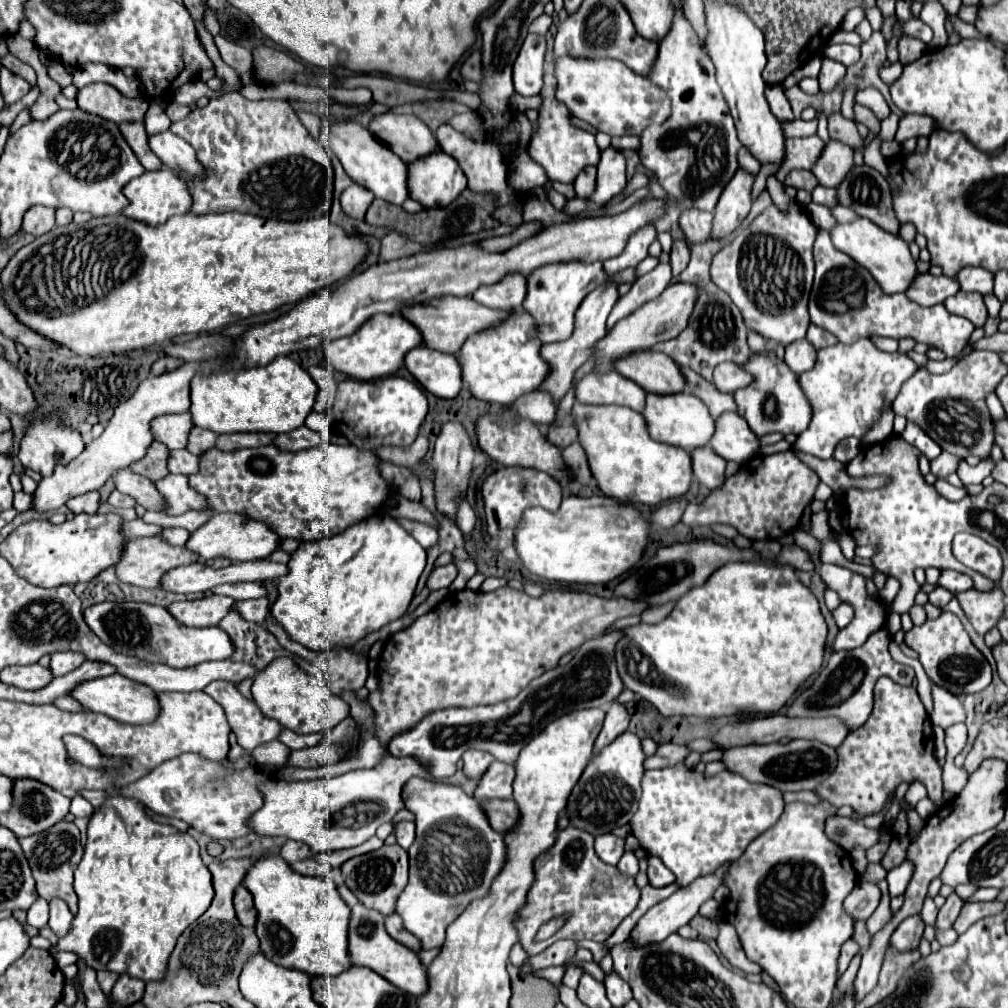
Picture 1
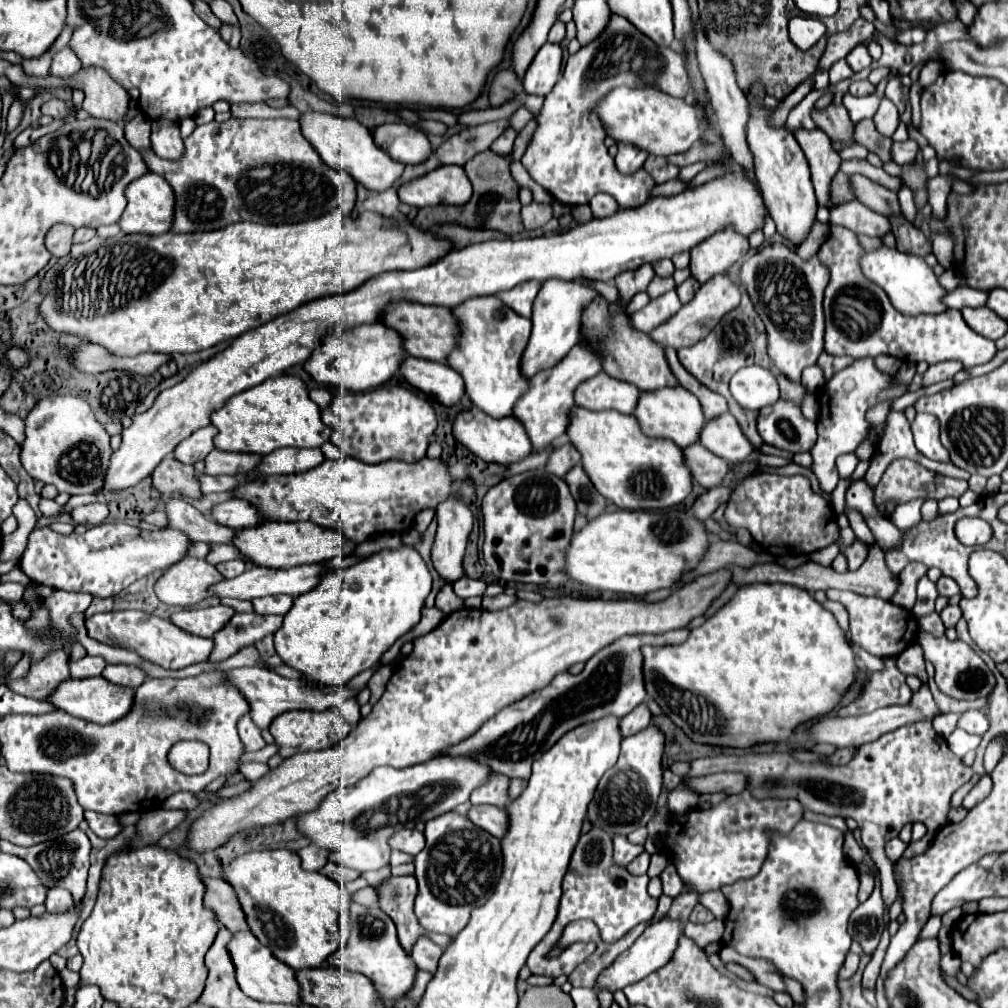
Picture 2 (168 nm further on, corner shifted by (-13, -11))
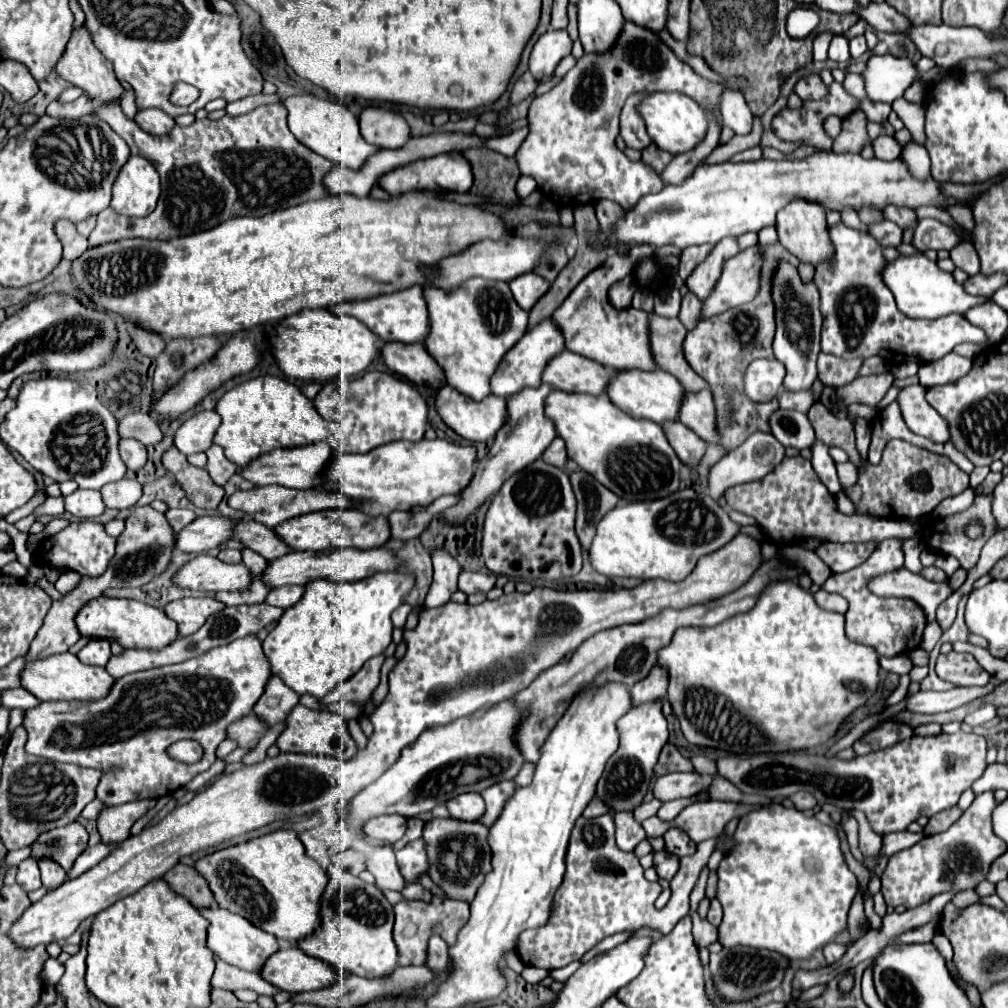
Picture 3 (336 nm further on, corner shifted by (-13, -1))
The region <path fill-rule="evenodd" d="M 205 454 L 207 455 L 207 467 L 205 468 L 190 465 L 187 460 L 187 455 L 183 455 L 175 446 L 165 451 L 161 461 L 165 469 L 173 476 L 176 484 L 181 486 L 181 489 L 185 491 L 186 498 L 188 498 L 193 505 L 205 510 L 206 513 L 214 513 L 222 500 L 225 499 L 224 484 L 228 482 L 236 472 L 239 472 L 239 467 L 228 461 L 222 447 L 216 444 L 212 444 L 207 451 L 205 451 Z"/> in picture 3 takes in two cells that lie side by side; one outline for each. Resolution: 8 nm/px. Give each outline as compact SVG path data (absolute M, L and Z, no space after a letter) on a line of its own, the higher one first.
M212 444L205 454L207 455L205 470L208 470L212 482L216 485L224 486L236 472L239 472L239 467L226 459L222 447Z
M175 446L165 451L161 461L176 484L185 491L186 498L206 513L214 513L225 499L224 487L212 482L208 470L190 465L187 455Z

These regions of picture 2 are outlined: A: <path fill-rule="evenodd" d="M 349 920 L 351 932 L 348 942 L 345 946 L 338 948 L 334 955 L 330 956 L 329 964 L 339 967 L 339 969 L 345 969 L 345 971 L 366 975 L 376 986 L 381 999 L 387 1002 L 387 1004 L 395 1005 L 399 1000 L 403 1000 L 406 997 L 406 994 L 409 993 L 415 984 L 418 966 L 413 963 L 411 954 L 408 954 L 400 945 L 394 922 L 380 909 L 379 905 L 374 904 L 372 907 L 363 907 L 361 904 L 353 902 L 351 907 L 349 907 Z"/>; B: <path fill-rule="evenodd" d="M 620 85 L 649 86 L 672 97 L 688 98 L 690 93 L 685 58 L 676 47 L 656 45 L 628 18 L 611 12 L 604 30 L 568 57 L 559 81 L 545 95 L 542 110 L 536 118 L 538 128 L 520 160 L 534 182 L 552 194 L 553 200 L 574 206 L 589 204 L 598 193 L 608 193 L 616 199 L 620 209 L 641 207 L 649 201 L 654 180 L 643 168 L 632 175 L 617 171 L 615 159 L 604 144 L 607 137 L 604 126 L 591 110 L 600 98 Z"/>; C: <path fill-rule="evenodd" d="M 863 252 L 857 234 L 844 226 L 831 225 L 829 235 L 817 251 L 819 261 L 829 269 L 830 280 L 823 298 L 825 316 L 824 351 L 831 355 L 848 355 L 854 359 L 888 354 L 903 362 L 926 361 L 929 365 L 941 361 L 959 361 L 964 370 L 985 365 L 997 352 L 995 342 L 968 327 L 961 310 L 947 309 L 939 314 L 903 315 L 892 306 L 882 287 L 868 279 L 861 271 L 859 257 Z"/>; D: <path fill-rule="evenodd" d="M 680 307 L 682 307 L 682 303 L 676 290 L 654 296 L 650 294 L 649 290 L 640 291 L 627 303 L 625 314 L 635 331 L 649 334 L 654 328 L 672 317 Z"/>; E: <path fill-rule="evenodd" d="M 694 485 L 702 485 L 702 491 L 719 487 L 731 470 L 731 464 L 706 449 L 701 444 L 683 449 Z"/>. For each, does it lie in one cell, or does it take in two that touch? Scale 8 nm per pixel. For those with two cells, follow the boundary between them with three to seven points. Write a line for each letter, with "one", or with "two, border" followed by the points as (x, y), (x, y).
A: one
B: one
C: one
D: two, border (652, 296), (644, 306), (627, 315)
E: one

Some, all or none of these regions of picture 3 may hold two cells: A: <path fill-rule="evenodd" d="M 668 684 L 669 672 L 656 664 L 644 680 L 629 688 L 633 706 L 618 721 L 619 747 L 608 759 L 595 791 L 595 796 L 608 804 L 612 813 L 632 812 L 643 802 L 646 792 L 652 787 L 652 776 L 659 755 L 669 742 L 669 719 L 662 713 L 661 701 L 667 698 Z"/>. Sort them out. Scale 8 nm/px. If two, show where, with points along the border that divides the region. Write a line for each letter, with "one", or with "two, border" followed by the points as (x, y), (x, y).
A: two, border (660, 700), (656, 699), (633, 705)

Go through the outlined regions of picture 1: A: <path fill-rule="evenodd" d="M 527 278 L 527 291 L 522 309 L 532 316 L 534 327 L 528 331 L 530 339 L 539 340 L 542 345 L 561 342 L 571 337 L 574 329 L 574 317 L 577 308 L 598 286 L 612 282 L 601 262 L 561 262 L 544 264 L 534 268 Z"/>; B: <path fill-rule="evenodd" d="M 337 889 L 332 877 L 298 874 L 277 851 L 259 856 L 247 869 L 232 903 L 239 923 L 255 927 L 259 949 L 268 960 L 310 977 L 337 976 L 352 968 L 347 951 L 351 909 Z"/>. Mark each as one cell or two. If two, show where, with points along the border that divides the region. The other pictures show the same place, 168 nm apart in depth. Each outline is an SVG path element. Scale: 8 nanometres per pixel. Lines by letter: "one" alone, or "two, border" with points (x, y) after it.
A: one
B: two, border (241, 885), (249, 892), (253, 900), (255, 910), (254, 926)

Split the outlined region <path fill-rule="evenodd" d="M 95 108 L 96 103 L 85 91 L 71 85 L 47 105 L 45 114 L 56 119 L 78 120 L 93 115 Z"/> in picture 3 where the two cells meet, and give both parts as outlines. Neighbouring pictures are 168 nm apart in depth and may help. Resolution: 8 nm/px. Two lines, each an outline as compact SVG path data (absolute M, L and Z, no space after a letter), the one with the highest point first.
M73 85L68 86L65 91L62 91L60 95L56 98L59 103L69 103L75 101L75 99L78 99L80 95L83 95L85 91L80 89L80 87L75 87Z
M84 92L78 99L69 103L59 103L55 99L47 105L45 114L56 119L78 120L84 116L93 115L95 108L96 103Z

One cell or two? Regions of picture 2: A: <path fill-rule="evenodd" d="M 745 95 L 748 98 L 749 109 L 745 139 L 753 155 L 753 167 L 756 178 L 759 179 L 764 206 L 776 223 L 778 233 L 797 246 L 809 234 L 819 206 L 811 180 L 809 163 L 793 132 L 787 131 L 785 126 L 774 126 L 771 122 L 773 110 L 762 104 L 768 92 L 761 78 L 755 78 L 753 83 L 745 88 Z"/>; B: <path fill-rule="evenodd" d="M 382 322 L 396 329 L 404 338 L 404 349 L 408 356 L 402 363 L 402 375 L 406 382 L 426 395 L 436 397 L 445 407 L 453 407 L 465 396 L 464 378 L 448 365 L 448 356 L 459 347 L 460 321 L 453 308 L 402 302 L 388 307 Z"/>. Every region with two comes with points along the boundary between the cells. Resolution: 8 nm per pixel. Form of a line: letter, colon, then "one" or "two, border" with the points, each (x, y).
A: one
B: two, border (408, 355), (427, 359), (446, 362)

